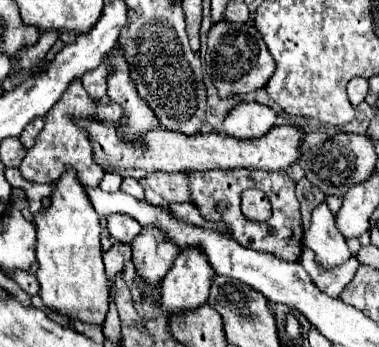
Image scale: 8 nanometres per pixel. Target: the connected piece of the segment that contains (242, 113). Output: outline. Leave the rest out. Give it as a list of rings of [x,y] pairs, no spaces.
[[[238,104],[228,118],[222,124],[222,130],[228,136],[240,138],[240,140],[250,140],[250,138],[260,138],[270,132],[270,128],[276,124],[276,114],[272,108],[262,106],[262,104]]]

